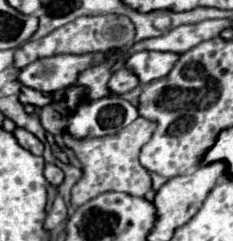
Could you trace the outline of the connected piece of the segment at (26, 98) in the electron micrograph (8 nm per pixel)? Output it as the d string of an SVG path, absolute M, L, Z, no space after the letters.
M22 86L20 89L19 101L23 105L31 104L35 107L43 107L52 102L52 97L42 92Z

